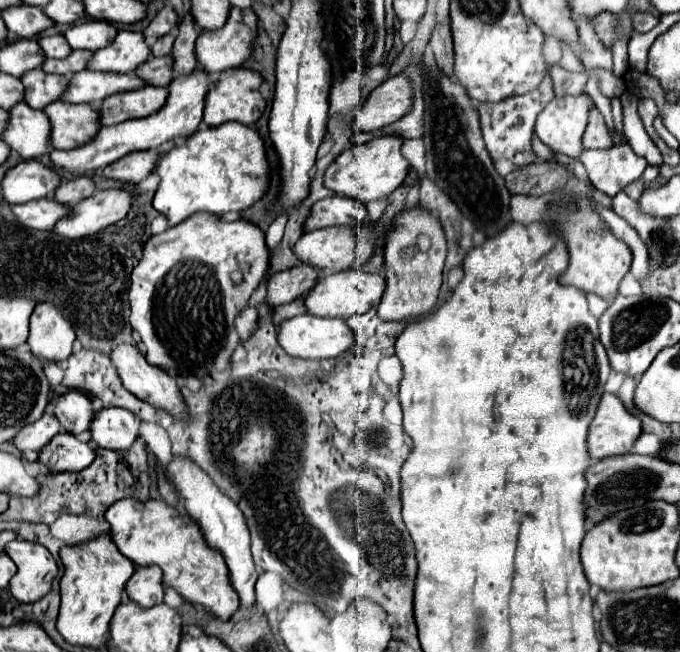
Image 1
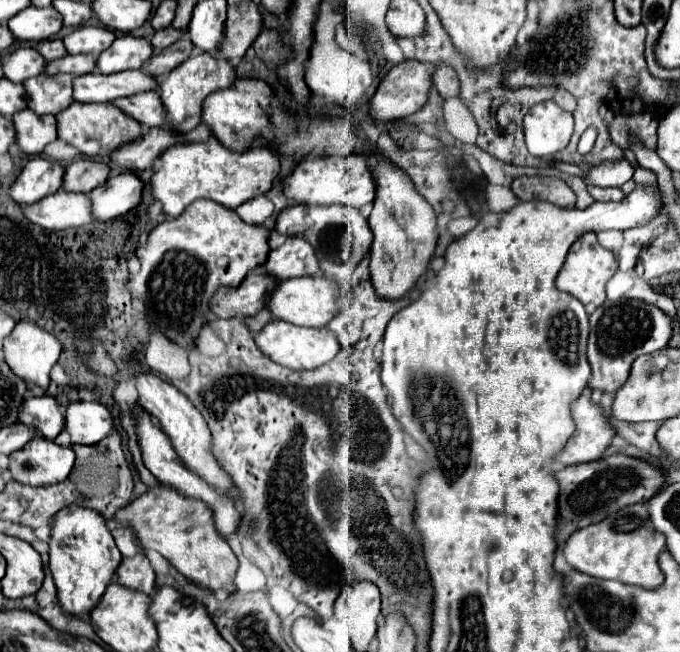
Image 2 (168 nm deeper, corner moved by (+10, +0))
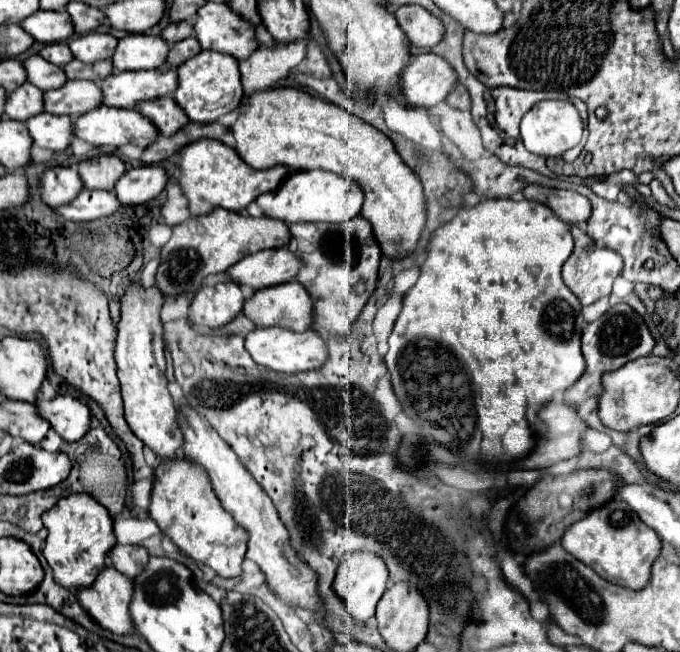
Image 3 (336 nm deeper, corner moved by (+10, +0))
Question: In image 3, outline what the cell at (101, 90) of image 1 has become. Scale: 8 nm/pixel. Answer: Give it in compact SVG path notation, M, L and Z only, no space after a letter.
M168 66L140 72L114 72L104 80L104 104L112 108L134 108L134 102L168 96L176 88L176 70Z

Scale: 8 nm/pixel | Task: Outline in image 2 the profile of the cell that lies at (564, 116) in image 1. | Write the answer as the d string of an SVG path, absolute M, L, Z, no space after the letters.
M546 100L546 102L540 102L540 104L532 106L532 108L528 110L528 114L524 116L524 136L526 136L528 152L538 158L551 159L552 154L556 154L556 152L560 152L562 148L566 148L570 142L572 130L574 130L572 112L562 110L562 108L560 108L556 102L552 102L552 100Z

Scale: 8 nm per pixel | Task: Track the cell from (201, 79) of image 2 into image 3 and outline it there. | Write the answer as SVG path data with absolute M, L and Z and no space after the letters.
M202 50L182 66L178 66L178 90L174 92L174 100L182 106L186 116L192 122L216 122L222 114L228 114L236 106L240 106L244 90L238 74L238 60L230 54Z

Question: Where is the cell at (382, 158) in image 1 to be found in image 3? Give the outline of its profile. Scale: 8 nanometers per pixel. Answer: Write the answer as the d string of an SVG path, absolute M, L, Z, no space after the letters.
M304 170L290 174L284 184L272 192L258 196L258 206L266 218L276 218L286 224L292 222L348 222L350 218L358 216L364 192L358 184L340 178L334 172L326 170Z

